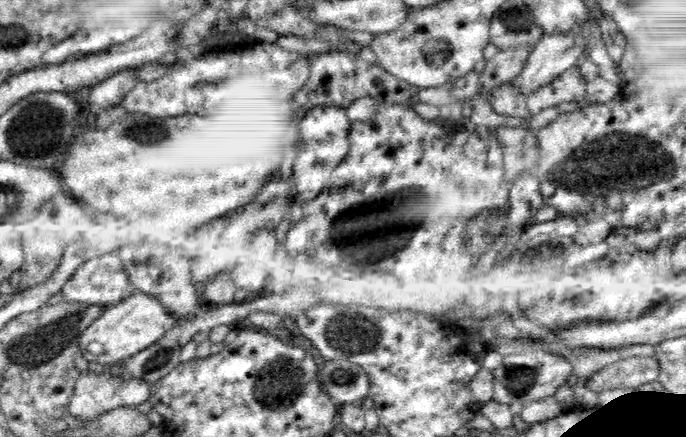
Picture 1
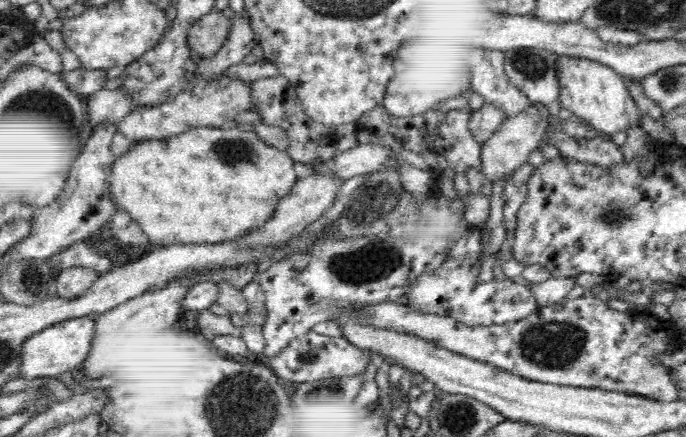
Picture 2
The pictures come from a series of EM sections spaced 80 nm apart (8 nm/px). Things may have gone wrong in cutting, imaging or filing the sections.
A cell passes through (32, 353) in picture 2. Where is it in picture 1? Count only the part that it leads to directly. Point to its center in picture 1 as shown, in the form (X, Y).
(125, 329)

